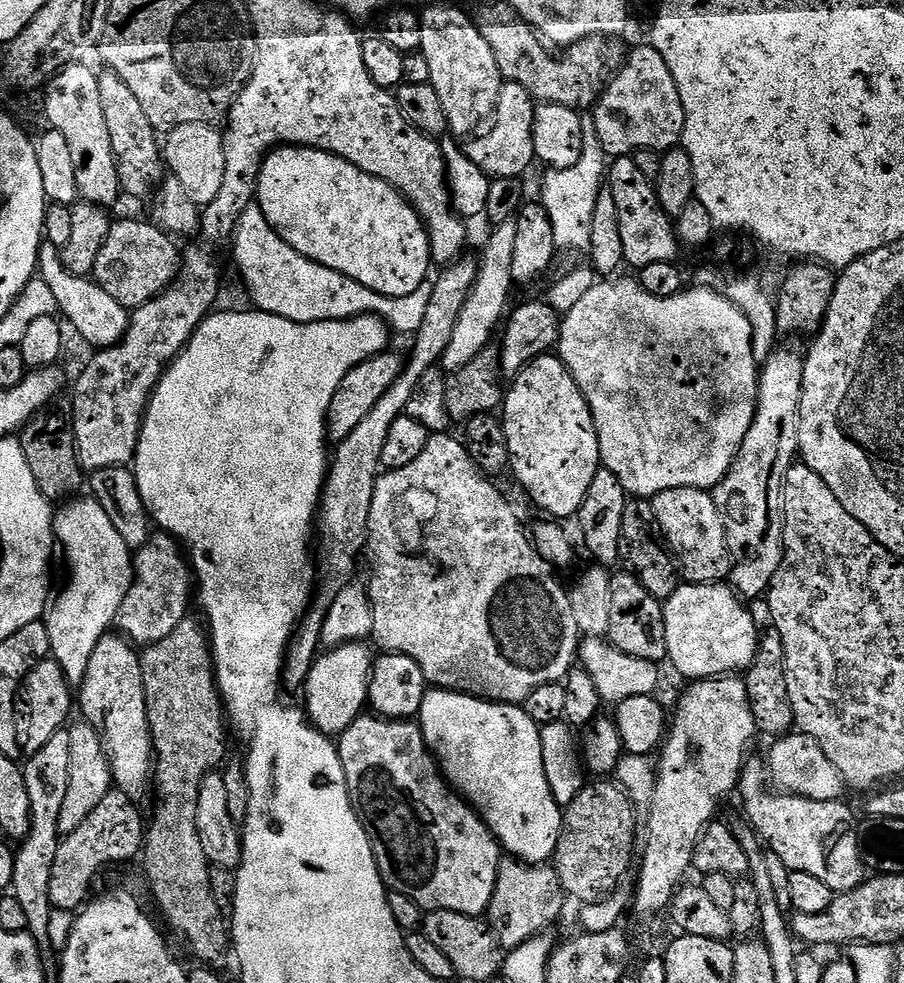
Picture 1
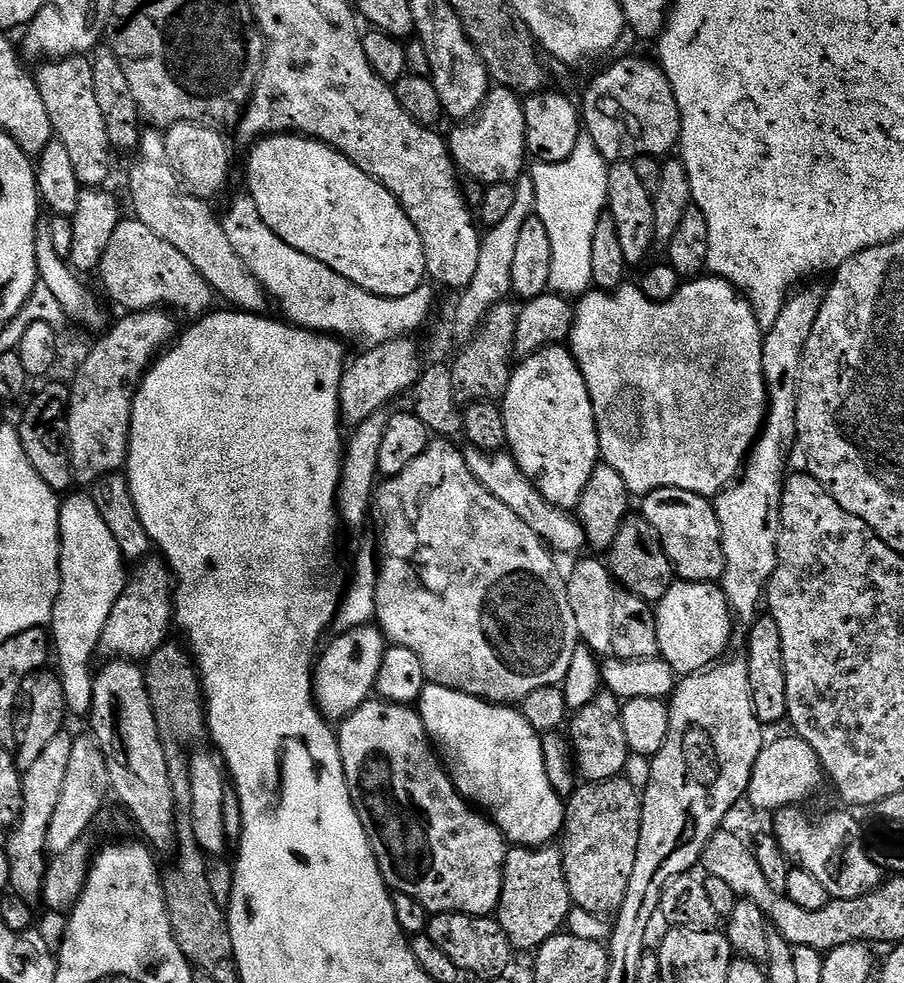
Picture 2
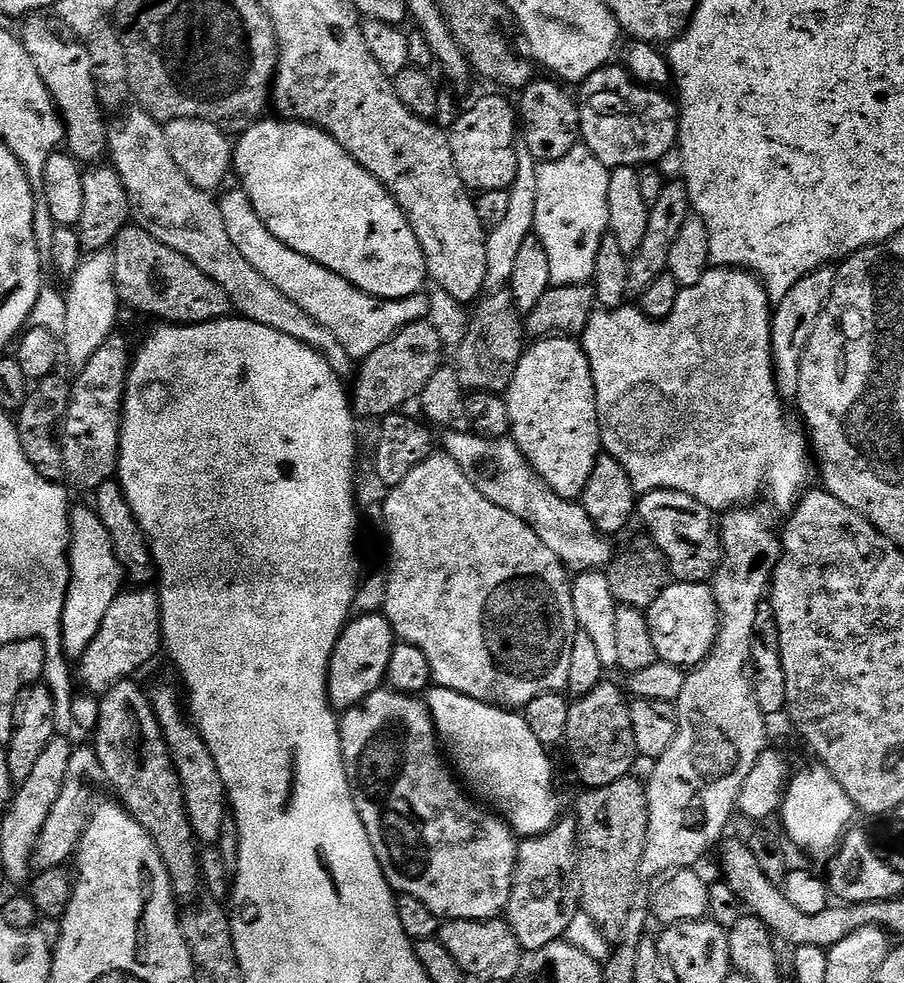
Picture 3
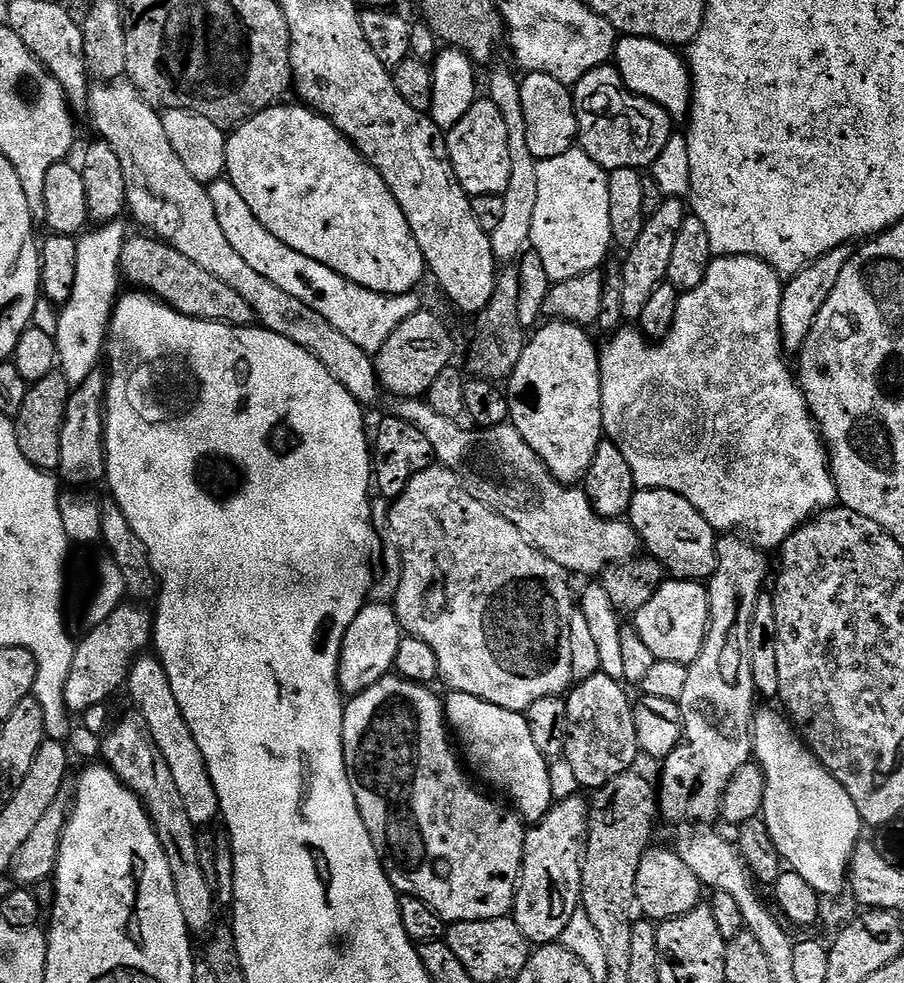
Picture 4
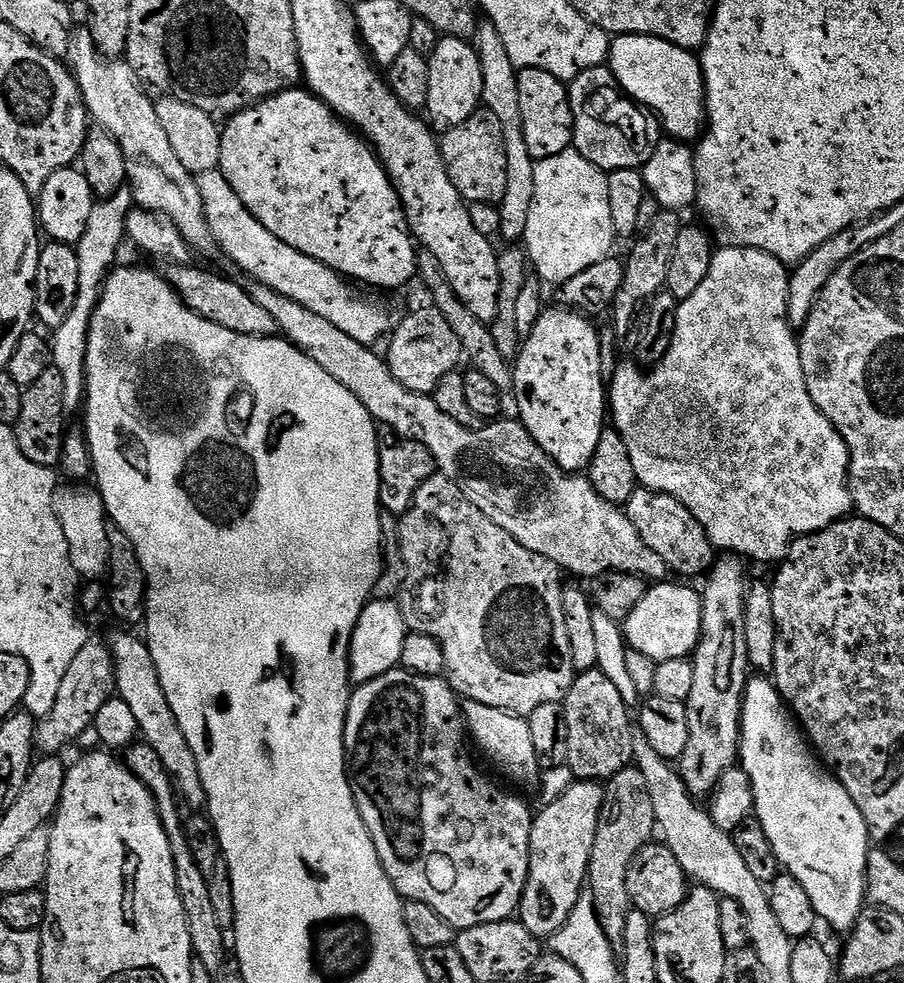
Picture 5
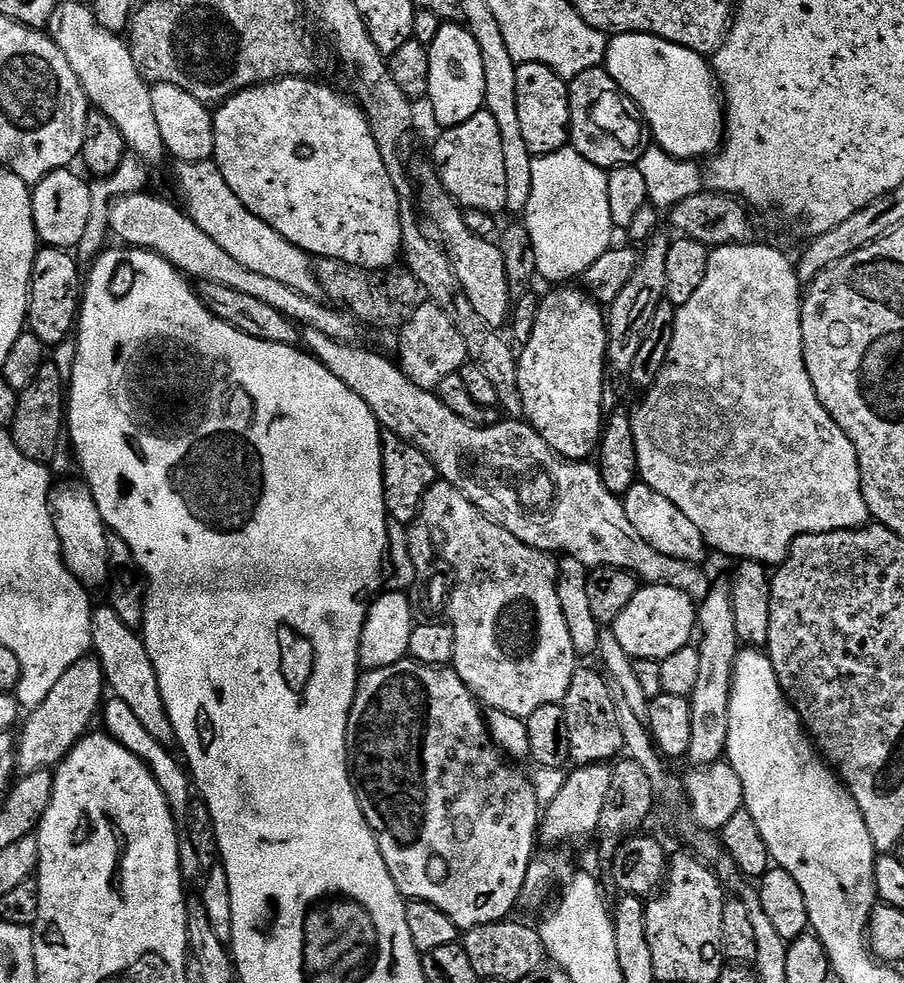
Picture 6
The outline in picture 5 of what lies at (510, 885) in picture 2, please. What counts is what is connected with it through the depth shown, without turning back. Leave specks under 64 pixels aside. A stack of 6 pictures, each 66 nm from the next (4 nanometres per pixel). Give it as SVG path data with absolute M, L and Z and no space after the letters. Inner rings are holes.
M577 779L558 799L544 804L541 812L535 813L530 830L528 877L520 899L518 919L541 942L547 941L567 922L585 891L603 801L603 783Z

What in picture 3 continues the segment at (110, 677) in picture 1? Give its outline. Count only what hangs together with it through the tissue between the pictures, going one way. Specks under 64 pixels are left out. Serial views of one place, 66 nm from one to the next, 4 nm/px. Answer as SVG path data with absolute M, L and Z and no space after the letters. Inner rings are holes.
M135 679L119 680L112 689L99 697L97 726L94 731L94 747L98 754L98 762L104 771L106 784L116 791L115 799L124 805L126 811L135 818L150 834L154 846L158 846L158 854L162 854L162 862L166 866L166 874L172 883L172 895L181 901L188 900L202 888L200 875L200 852L198 841L188 821L188 811L184 801L184 791L180 788L180 779L172 761L170 750L164 741L160 723L152 710L152 703L147 691L136 685Z

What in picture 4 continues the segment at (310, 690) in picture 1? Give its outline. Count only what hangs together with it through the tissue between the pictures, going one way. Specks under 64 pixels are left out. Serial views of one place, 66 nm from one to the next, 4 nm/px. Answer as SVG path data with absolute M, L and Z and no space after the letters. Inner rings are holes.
M365 603L364 609L350 622L350 630L346 630L346 638L342 642L342 654L338 666L338 682L341 693L351 698L362 690L370 690L374 682L389 675L396 667L396 655L402 639L402 629L396 609L392 604Z

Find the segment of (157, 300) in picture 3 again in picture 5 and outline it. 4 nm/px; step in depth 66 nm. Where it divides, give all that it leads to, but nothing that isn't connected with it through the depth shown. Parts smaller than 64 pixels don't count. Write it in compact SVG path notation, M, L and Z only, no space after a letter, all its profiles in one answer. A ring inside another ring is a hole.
M195 263L167 265L166 279L170 287L180 295L180 301L194 314L222 326L226 330L234 330L234 334L247 336L275 337L280 332L278 322L258 302L254 302L247 287L236 280L227 280L216 272L207 272L204 268L196 268Z

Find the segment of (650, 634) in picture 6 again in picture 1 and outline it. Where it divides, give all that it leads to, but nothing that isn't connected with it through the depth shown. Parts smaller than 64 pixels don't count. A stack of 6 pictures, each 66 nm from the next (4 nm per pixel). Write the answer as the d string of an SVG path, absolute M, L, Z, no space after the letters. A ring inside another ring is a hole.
M681 583L679 588L674 590L674 594L670 594L670 598L663 601L664 621L666 622L666 646L668 647L667 663L676 667L676 672L680 676L685 676L685 681L695 682L698 680L710 680L718 676L730 676L733 674L743 673L754 662L756 657L756 647L760 645L761 633L756 632L756 620L752 617L752 612L747 603L727 583L719 584L689 584Z

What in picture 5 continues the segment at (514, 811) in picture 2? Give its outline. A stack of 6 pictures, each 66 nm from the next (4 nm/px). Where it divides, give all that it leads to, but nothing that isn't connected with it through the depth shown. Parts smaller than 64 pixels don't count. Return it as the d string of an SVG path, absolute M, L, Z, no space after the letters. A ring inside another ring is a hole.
M467 701L462 708L467 731L475 747L484 751L484 756L504 776L516 784L535 785L542 775L542 758L534 750L530 739L530 726L523 716L503 712L494 706L482 706L482 702Z

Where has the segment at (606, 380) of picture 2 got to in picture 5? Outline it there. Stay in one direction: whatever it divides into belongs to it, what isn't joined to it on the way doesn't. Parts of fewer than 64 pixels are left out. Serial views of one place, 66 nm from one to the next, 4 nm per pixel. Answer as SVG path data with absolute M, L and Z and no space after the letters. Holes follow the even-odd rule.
M721 247L713 251L710 274L706 274L702 286L690 294L690 298L680 301L678 322L674 326L674 338L666 358L655 368L645 371L639 363L617 363L616 370L606 388L606 404L610 409L611 427L622 434L626 450L630 450L630 462L639 487L649 488L651 492L661 492L686 506L694 518L706 530L713 549L723 550L741 558L752 560L783 561L788 545L800 536L809 536L822 530L836 520L843 520L853 511L852 489L848 486L848 447L838 434L838 430L814 406L810 390L806 390L806 378L802 374L802 358L797 333L788 321L789 269L778 258L753 248Z

